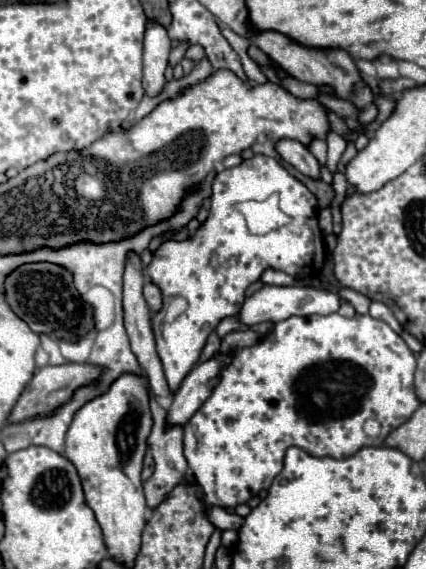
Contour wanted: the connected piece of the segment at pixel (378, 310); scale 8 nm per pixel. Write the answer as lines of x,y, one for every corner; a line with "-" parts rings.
373,301
371,307
369,307
369,315
371,315
373,319
381,319
381,321
385,321
395,333
401,333
401,331
403,331
403,327
399,325
399,321
397,321
395,315
391,313
391,309
389,309
387,305
383,305
383,303

